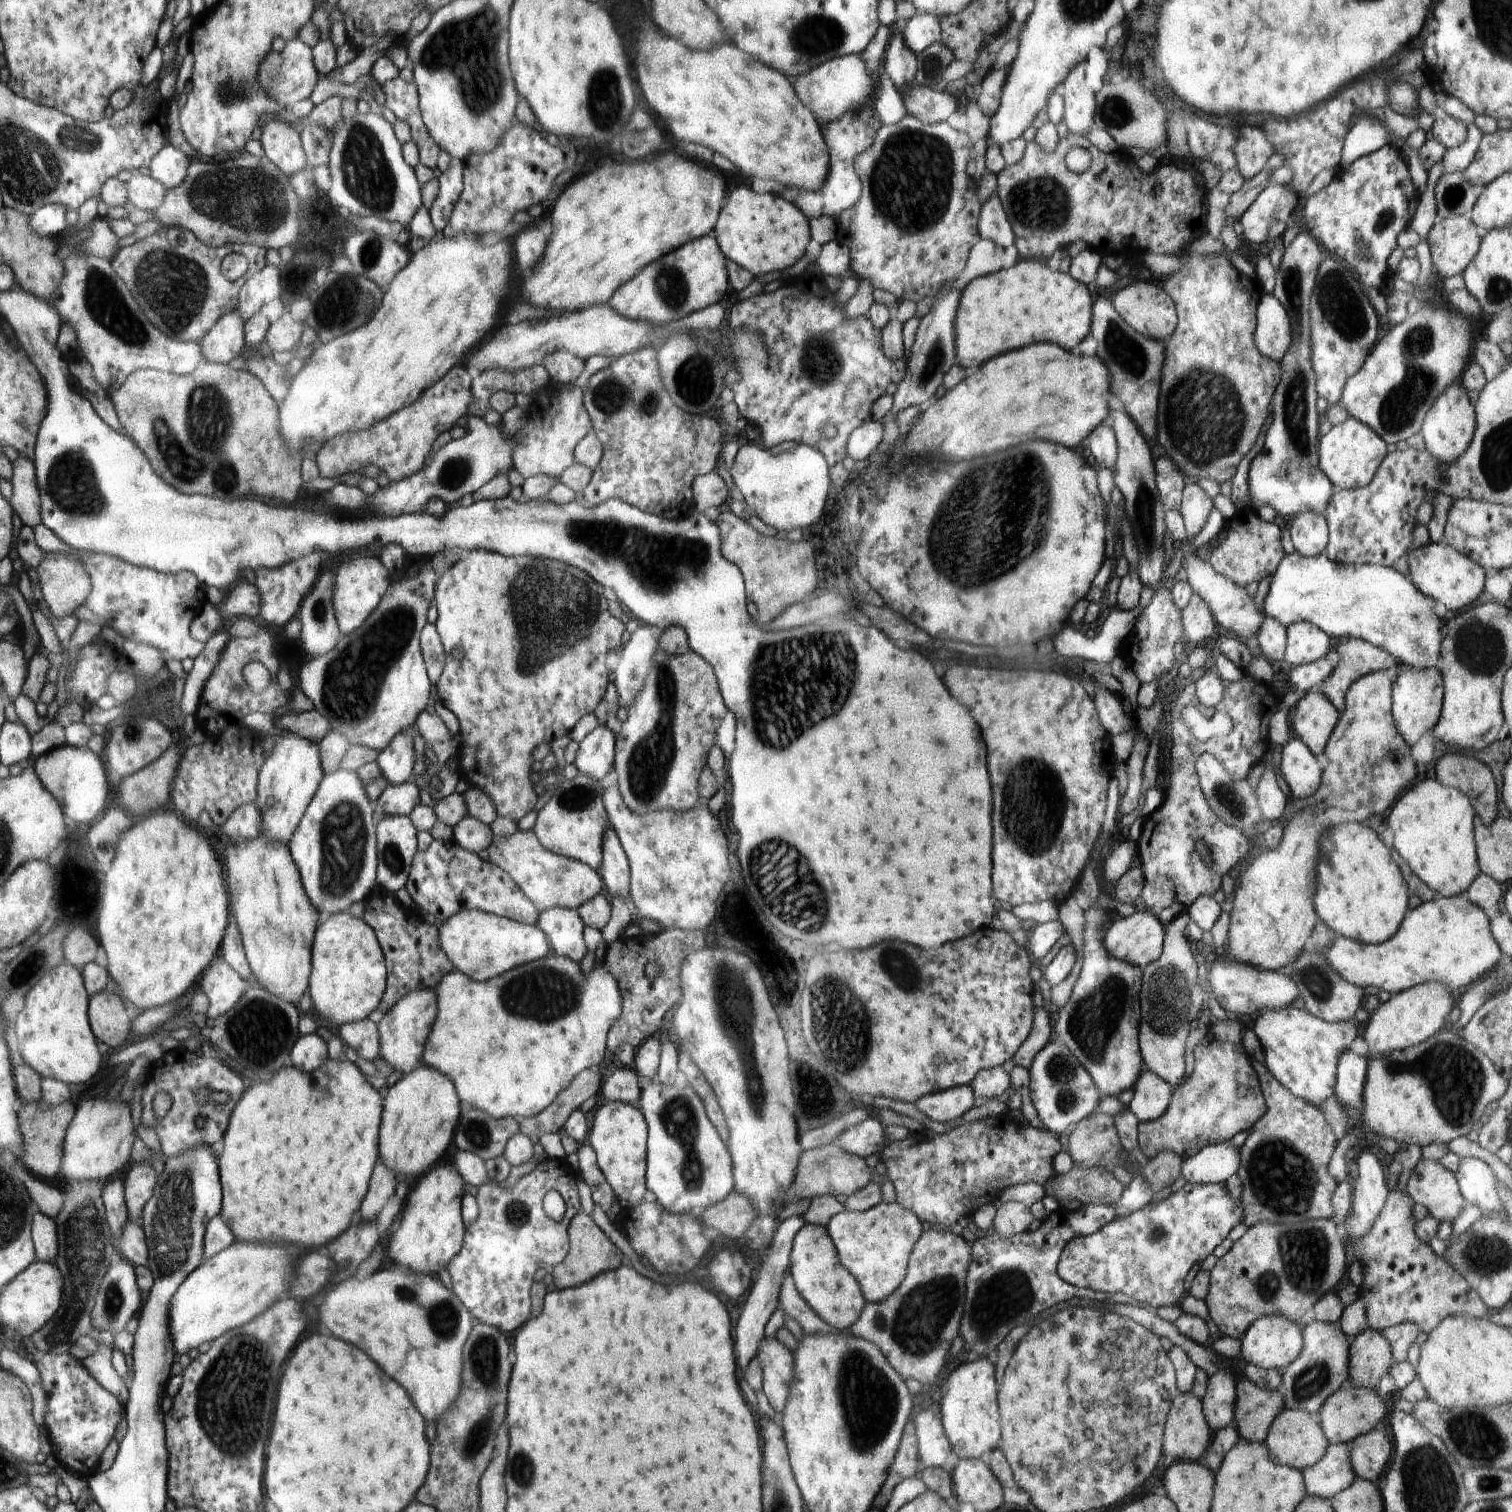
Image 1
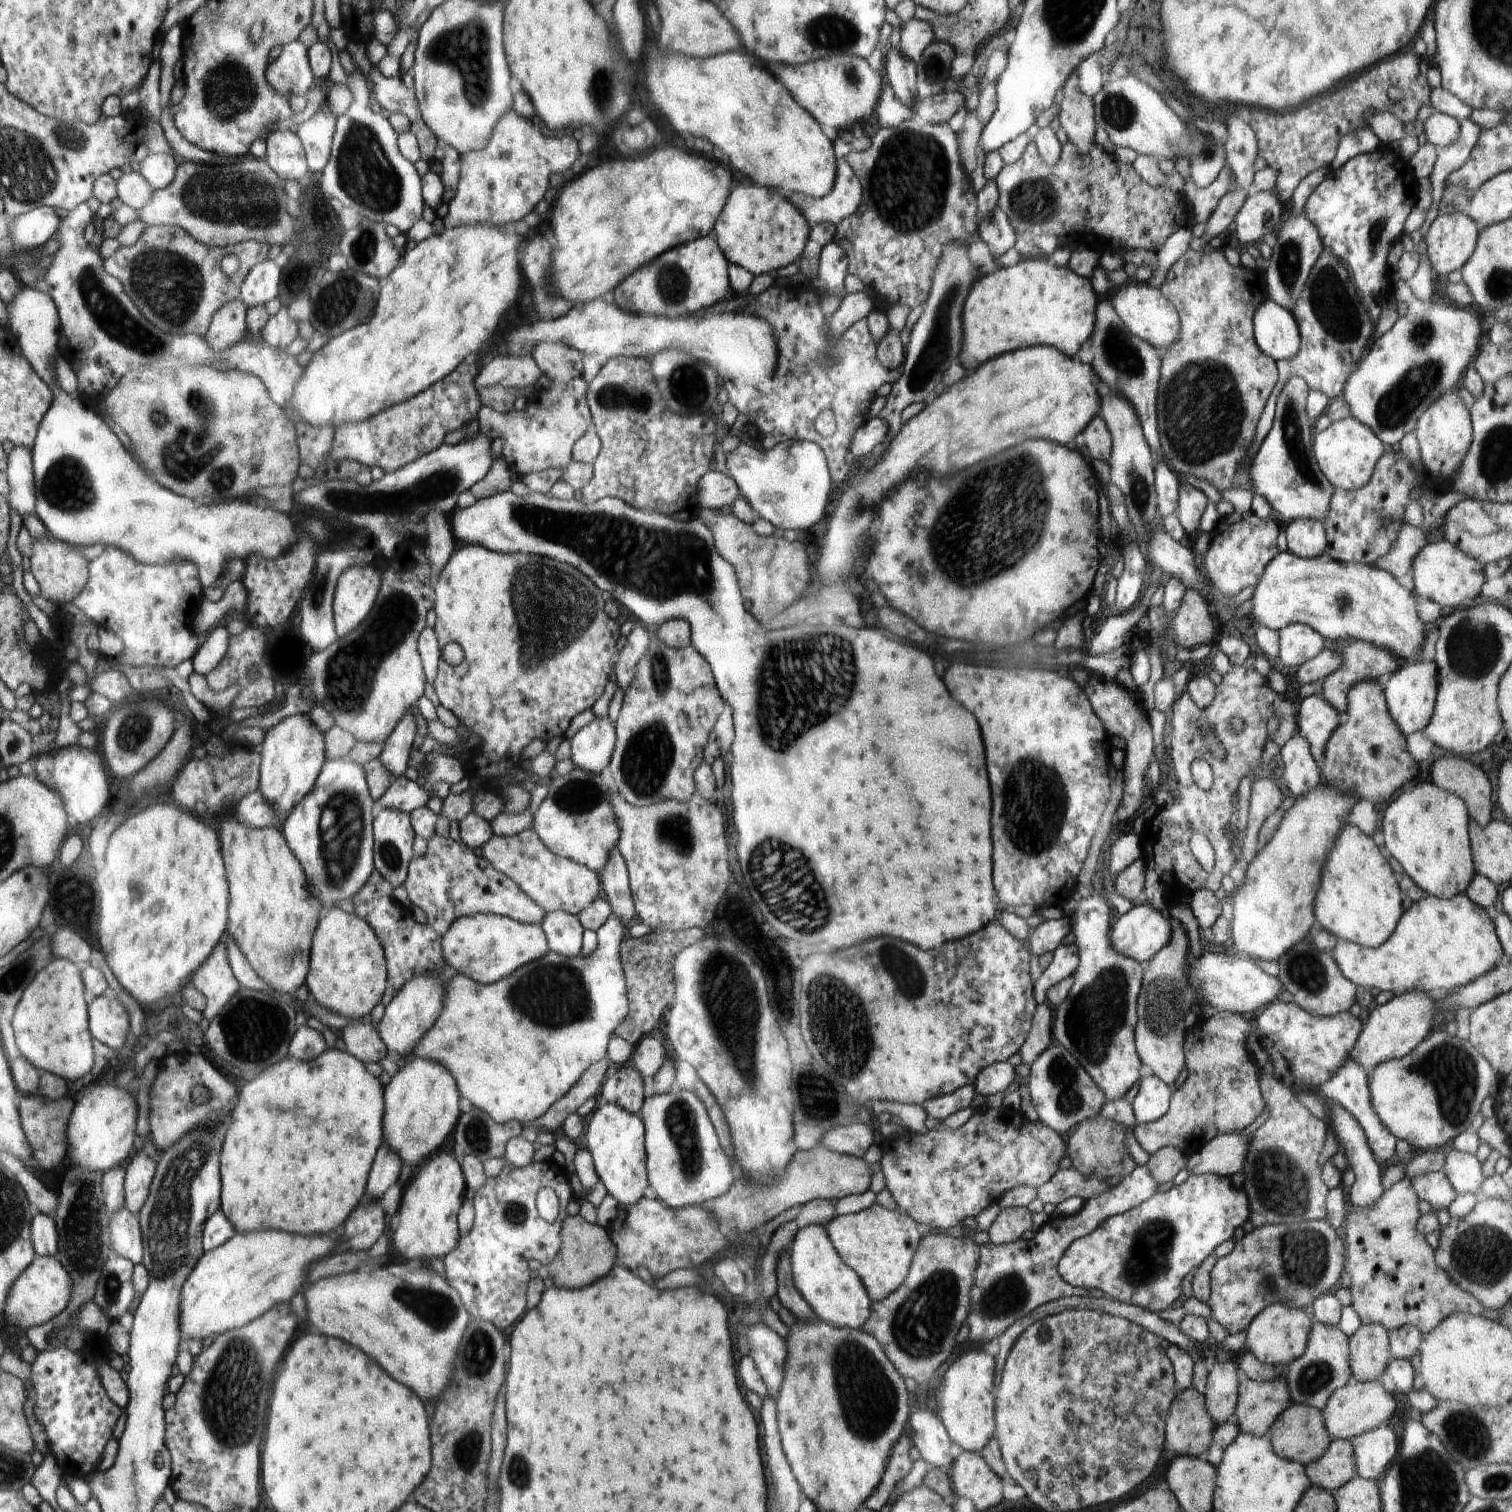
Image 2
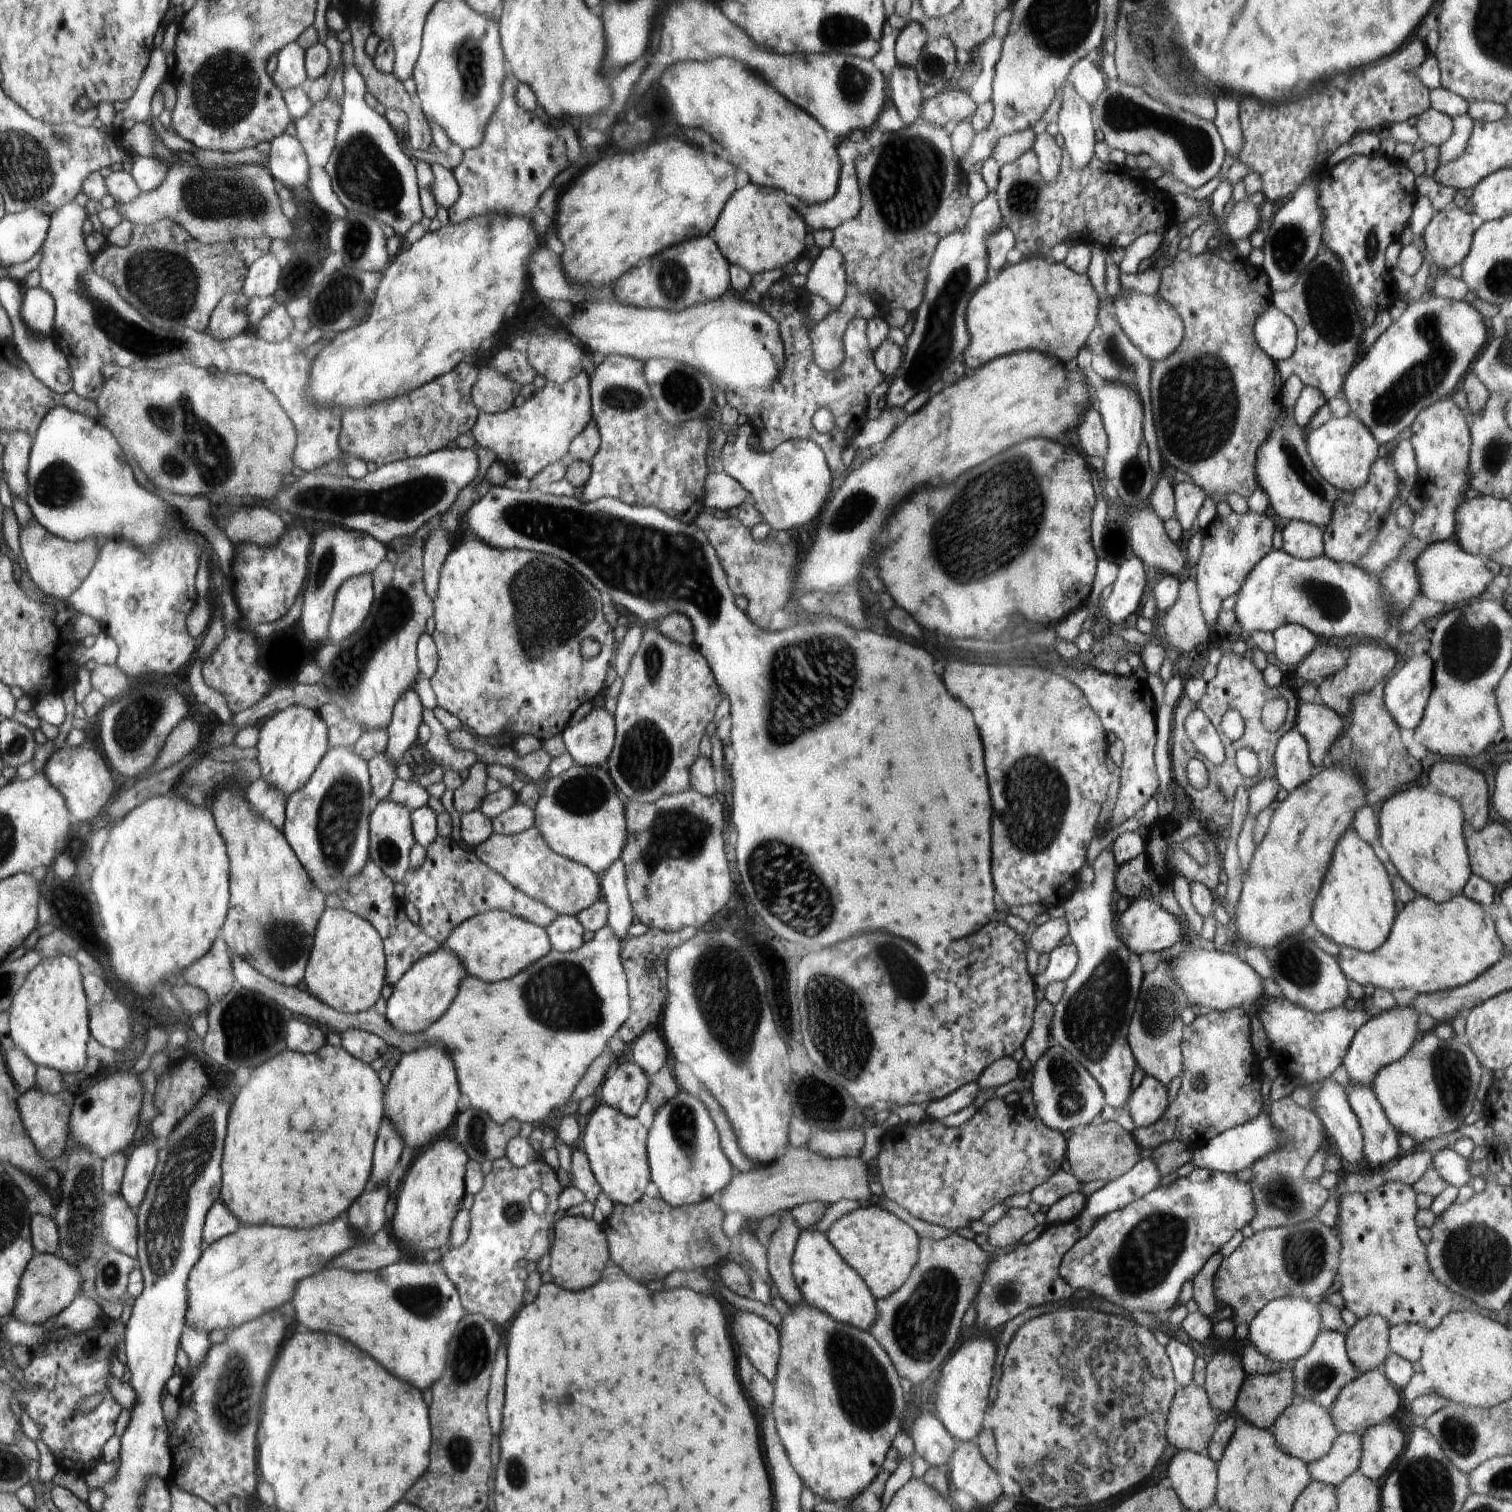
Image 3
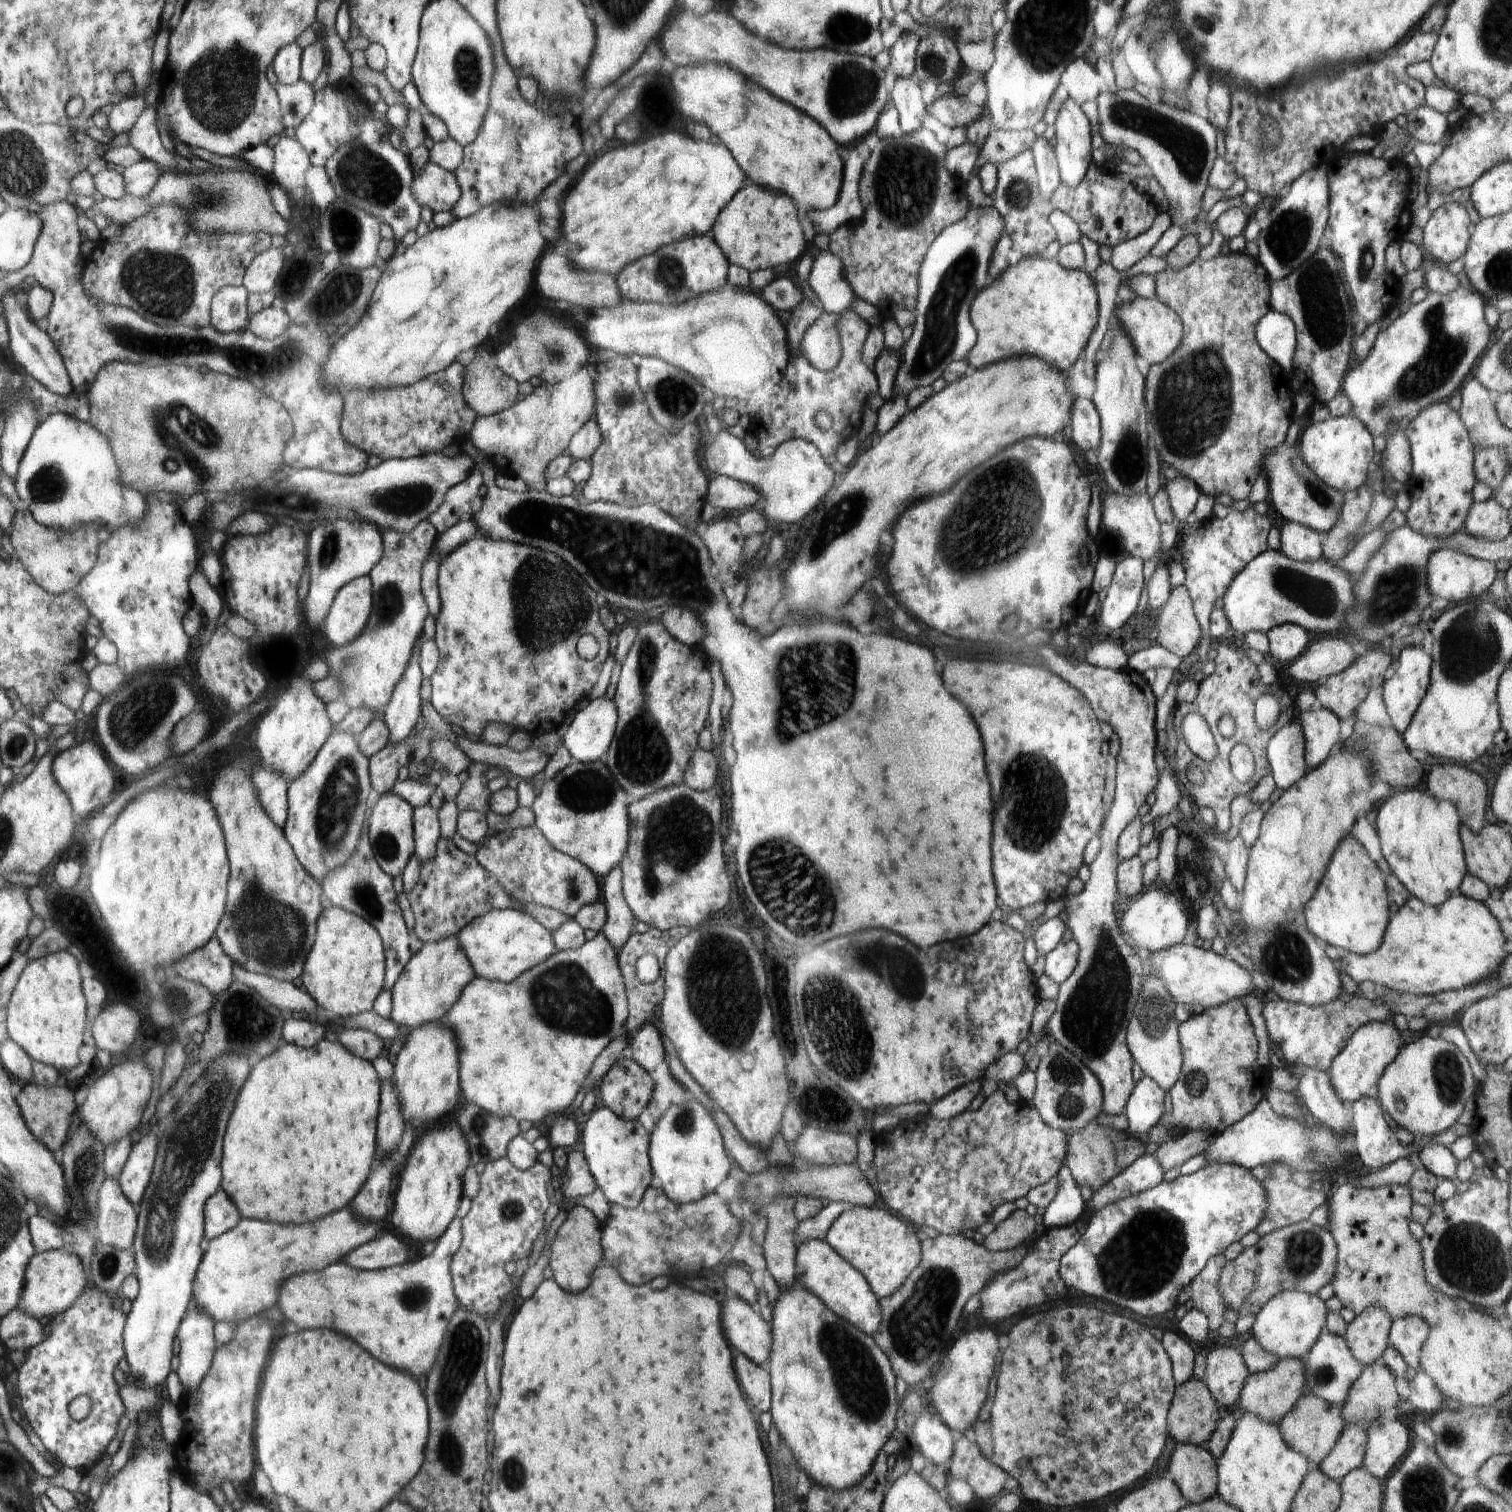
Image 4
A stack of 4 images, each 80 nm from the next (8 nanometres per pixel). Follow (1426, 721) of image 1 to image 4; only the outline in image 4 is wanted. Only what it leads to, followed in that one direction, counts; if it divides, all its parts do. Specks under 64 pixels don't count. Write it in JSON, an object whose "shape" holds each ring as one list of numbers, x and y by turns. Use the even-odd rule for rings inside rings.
{"shape":[[1422,646,1405,647,1384,681,1383,700,1387,714,1390,717,1391,725,1401,735,1408,728,1420,701,1427,693,1431,677,1431,666,1432,657,1424,652]]}

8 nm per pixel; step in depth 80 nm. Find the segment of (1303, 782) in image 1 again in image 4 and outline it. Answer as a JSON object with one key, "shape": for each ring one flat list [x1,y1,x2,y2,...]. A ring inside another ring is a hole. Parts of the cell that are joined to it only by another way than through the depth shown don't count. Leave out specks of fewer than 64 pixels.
{"shape":[[1298,721,1284,725,1268,742,1267,759,1275,785,1285,791,1308,770,1304,758,1305,738]]}

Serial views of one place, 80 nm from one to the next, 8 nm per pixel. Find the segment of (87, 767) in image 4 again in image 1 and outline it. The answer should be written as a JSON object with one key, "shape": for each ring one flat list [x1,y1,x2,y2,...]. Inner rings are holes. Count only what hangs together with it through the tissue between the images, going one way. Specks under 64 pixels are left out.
{"shape":[[66,744,38,756,34,761,35,773,39,775,44,788,58,801,58,806,68,816,72,825,90,823,92,818,102,812,108,798,108,780,104,766,92,751,87,747]]}

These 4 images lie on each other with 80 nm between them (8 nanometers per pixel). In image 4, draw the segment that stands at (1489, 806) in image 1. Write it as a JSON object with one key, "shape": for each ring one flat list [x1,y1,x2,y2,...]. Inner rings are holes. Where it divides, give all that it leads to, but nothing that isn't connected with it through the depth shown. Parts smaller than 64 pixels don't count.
{"shape":[[1436,764,1431,770,1432,772,1427,775,1426,792,1436,798,1452,802,1464,825,1478,834,1486,825,1486,820,1484,820,1486,804,1488,804,1488,800,1486,800,1488,798,1486,782,1476,772,1466,770,1464,766,1457,766,1457,764]]}

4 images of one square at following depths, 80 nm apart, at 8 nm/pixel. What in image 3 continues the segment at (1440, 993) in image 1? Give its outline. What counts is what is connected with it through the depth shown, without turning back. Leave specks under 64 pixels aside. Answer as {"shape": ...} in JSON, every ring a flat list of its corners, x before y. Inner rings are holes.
{"shape":[[1395,1007,1381,1010,1370,1017,1354,1035,1343,1063,1348,1074,1349,1083,1372,1084,1376,1073,1387,1064,1400,1060,1407,1050,1417,1041,1419,1012,1412,1007]]}

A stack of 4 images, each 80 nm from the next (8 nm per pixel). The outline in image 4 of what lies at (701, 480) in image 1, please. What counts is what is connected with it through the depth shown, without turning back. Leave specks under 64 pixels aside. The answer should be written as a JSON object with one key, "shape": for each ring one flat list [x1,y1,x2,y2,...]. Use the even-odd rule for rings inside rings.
{"shape":[[716,475,708,489,708,503,720,510,741,510,761,503,761,494,749,484,726,475]]}

